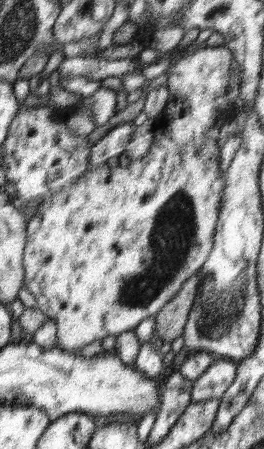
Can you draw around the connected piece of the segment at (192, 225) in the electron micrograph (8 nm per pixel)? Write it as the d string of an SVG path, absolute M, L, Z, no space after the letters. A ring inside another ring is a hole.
M227 45L219 47L204 47L193 53L177 56L176 49L171 50L171 55L162 55L163 59L171 58L170 68L166 71L168 76L167 89L169 96L172 96L180 106L184 118L176 118L168 122L168 130L162 130L162 134L155 134L153 144L147 154L140 160L134 160L122 168L109 168L107 164L96 166L88 173L84 173L80 179L71 186L61 190L48 200L44 200L38 205L36 214L28 223L27 250L24 255L24 268L27 270L26 290L31 292L36 299L36 308L41 310L47 318L54 320L58 325L57 347L68 353L80 352L80 349L95 340L103 340L112 334L119 335L126 331L132 331L142 320L153 317L169 300L172 300L180 287L192 276L198 274L202 265L208 260L208 255L213 247L214 230L220 214L220 201L222 200L225 187L225 174L220 174L220 154L217 148L217 135L221 126L218 124L222 113L231 110L232 106L226 96L228 90L228 80L232 76L230 66L234 55Z

